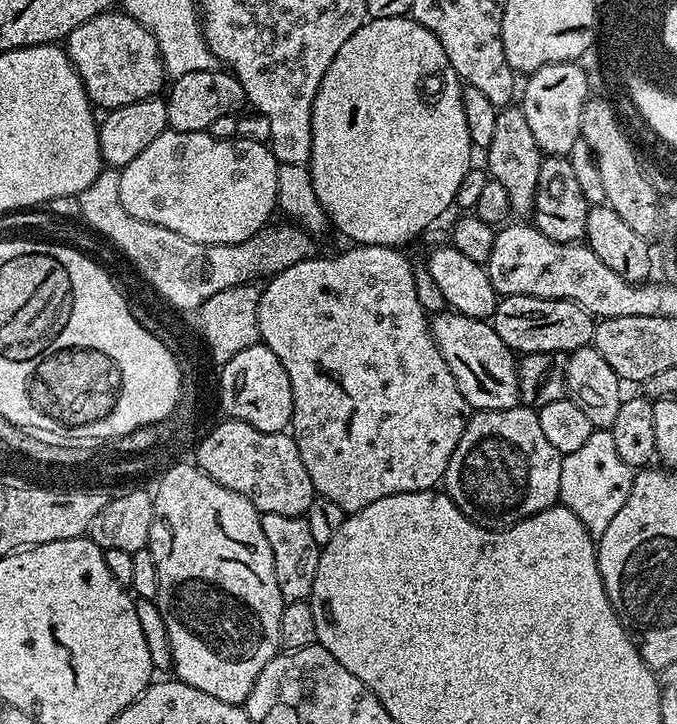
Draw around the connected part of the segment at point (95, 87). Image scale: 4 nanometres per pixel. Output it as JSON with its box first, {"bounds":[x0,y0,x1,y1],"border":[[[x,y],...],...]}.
{"bounds":[66,10,165,109],"border":[[[109,10],[82,22],[68,36],[66,51],[97,109],[121,108],[155,96],[165,87],[164,59],[154,34],[123,10]]]}

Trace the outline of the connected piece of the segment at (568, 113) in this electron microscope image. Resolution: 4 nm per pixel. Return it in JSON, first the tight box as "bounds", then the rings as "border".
{"bounds":[522,62,590,156],"border":[[[554,62],[542,66],[527,77],[528,85],[522,88],[522,107],[526,114],[526,126],[534,133],[534,142],[538,142],[541,153],[550,156],[568,156],[575,144],[581,140],[580,127],[582,126],[582,110],[590,98],[589,73],[577,72],[570,67],[570,62]]]}

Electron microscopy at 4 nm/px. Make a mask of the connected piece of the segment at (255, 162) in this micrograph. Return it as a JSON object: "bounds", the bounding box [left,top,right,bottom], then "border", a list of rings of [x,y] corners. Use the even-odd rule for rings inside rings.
{"bounds":[119,129,279,245],"border":[[[167,129],[162,135],[154,140],[142,152],[134,158],[133,162],[128,163],[120,172],[119,178],[119,201],[125,207],[128,214],[134,215],[139,221],[150,222],[154,225],[160,225],[164,229],[173,230],[176,234],[182,234],[188,241],[198,242],[202,245],[228,245],[241,244],[242,241],[248,240],[256,232],[260,231],[269,223],[269,216],[277,205],[277,174],[279,164],[276,156],[273,155],[271,149],[256,140],[250,138],[242,138],[236,136],[232,139],[216,139],[207,132],[184,132]]]}

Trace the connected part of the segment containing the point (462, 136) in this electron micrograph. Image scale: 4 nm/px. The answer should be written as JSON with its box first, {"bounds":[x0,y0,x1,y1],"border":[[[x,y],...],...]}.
{"bounds":[310,16,474,248],"border":[[[399,16],[398,18],[369,19],[346,42],[342,42],[342,50],[334,54],[334,62],[330,62],[330,70],[322,78],[318,86],[318,94],[314,98],[312,111],[312,158],[310,171],[314,193],[324,208],[331,227],[336,227],[344,236],[349,236],[353,245],[373,244],[394,248],[405,246],[415,236],[420,236],[444,211],[453,207],[458,186],[462,186],[462,178],[466,178],[469,168],[473,167],[474,149],[470,142],[470,130],[466,126],[466,114],[462,106],[462,81],[456,75],[454,66],[450,66],[450,58],[446,58],[446,50],[417,20]]]}

